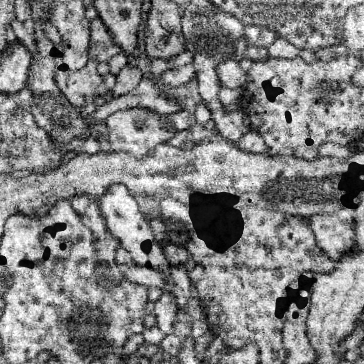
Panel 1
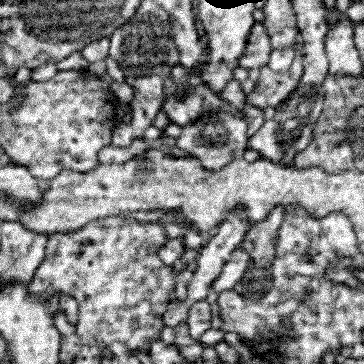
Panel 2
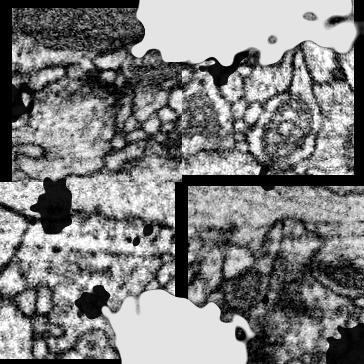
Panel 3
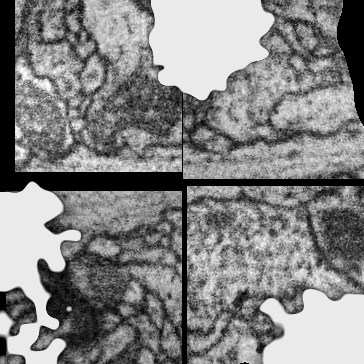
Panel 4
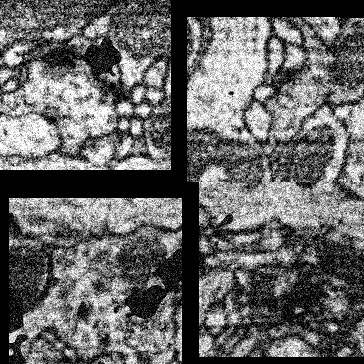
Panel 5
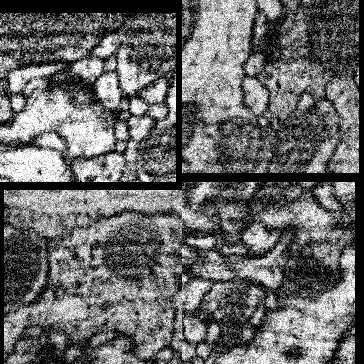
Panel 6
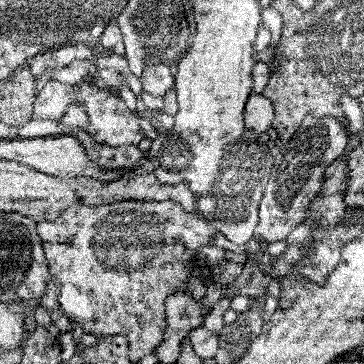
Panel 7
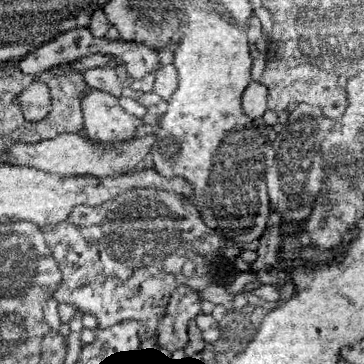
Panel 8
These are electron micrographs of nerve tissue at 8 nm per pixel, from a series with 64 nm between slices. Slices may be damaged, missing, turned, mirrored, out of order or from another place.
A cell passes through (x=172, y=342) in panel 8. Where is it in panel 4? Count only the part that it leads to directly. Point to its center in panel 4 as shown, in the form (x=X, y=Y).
(x=162, y=281)

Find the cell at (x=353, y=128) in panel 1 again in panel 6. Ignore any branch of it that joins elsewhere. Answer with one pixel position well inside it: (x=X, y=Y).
(x=89, y=133)

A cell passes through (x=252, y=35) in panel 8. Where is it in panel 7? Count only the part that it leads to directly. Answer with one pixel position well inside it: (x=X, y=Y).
(x=263, y=39)

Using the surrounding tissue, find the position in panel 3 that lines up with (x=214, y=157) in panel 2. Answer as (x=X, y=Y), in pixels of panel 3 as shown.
(x=195, y=136)

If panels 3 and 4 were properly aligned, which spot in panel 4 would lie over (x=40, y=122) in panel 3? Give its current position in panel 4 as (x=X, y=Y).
(x=284, y=69)

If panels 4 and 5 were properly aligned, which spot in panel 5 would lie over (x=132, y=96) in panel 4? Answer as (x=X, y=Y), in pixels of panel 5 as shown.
(x=217, y=139)

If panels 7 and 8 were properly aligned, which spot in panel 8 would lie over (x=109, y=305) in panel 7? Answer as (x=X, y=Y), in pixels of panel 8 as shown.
(x=120, y=294)

